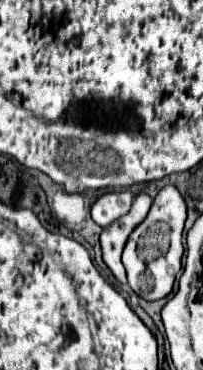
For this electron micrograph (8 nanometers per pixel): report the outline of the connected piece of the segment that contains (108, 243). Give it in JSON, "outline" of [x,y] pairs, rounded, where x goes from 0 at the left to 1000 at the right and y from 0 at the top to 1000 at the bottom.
{"outline":[[[690,522],[660,532],[660,549],[650,549],[650,565],[571,592],[552,608],[532,608],[502,635],[493,635],[493,662],[502,662],[502,700],[512,711],[532,716],[532,727],[562,738],[562,749],[591,759],[591,765],[621,765],[621,732],[611,732],[611,716],[591,705],[591,689],[601,689],[601,673],[621,662],[621,646],[631,635],[650,630],[650,619],[709,597],[709,586],[729,581],[739,570],[739,554],[749,554],[749,538],[739,527],[719,522]]]}

